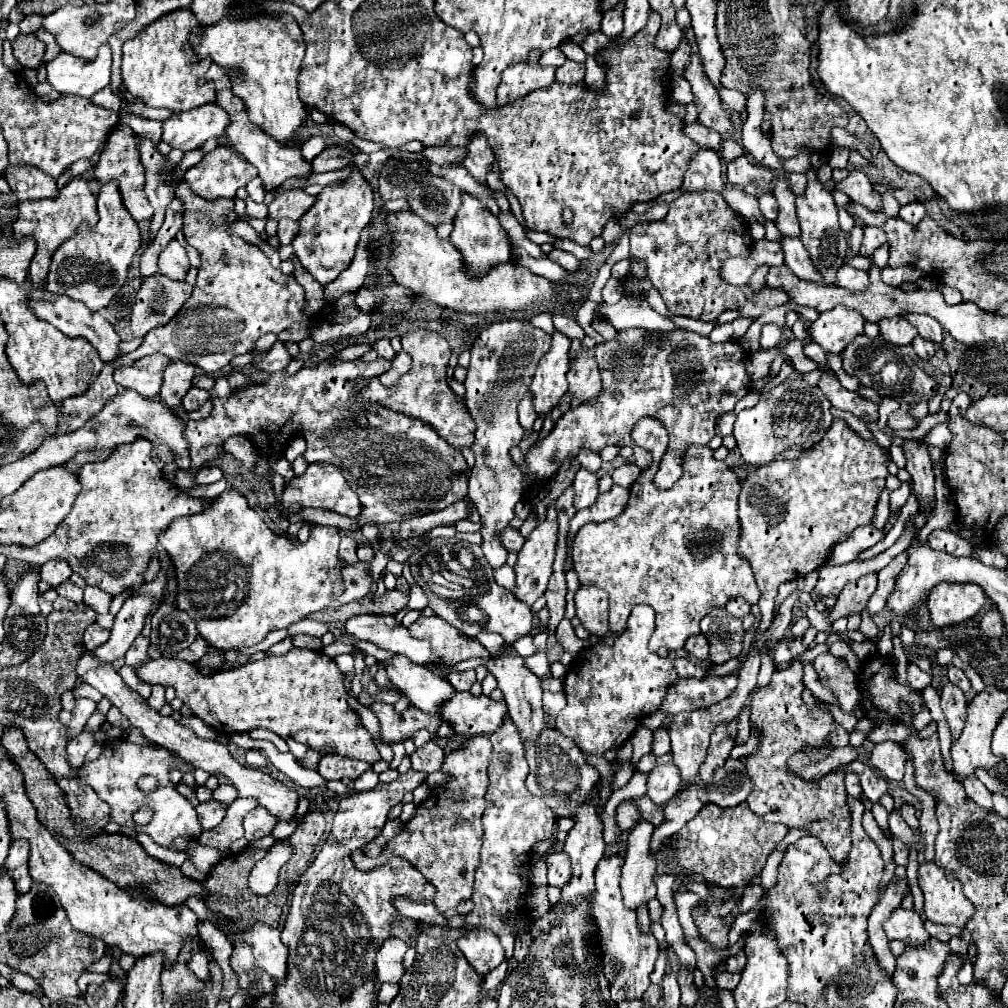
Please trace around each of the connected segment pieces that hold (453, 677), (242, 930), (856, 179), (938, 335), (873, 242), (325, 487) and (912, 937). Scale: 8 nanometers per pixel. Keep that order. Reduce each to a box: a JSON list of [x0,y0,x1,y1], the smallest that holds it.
[[448,669,476,691],[186,897,286,995],[834,169,882,211],[902,313,942,345],[860,227,886,255],[284,463,362,519],[882,907,930,945]]

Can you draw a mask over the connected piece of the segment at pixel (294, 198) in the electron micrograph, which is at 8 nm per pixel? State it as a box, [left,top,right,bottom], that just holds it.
[268,189,314,221]

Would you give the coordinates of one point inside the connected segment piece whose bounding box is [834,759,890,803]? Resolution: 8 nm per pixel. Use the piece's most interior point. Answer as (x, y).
(875, 785)

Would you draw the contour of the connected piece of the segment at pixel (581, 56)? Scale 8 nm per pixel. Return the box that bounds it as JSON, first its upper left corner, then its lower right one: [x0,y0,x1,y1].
[560,41,586,63]

